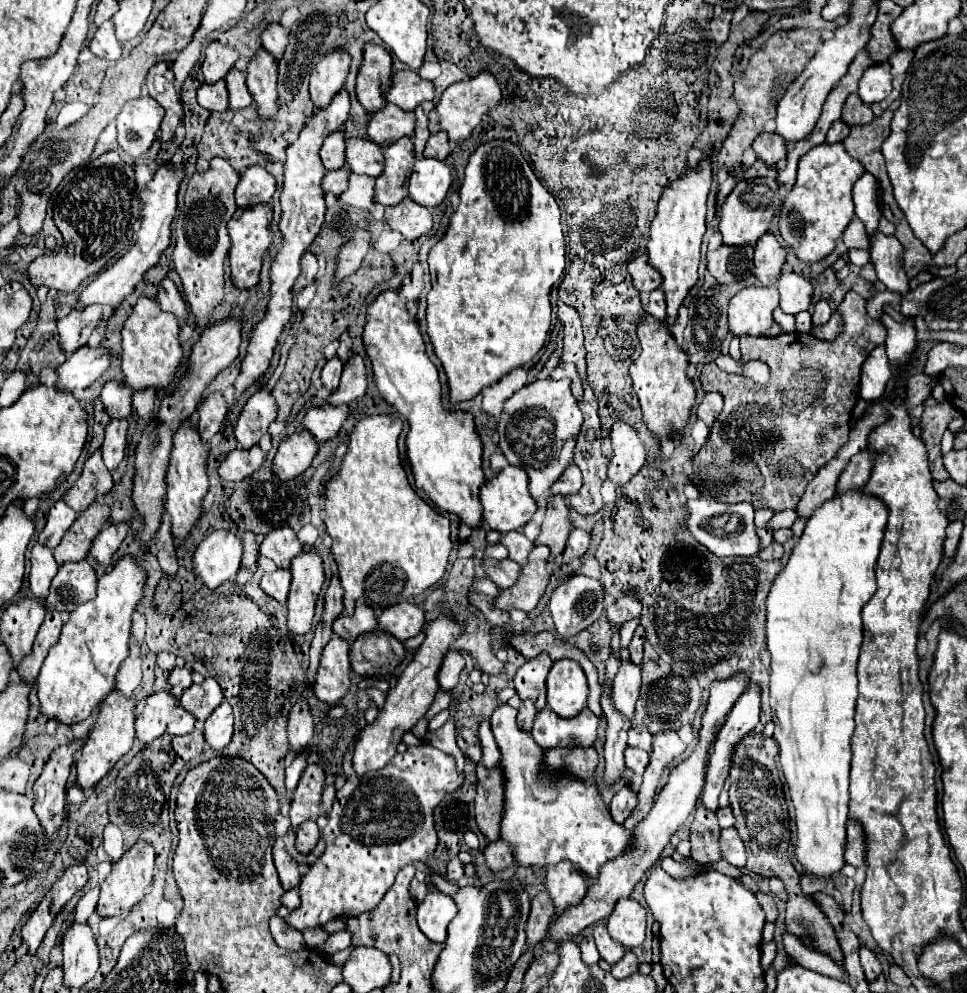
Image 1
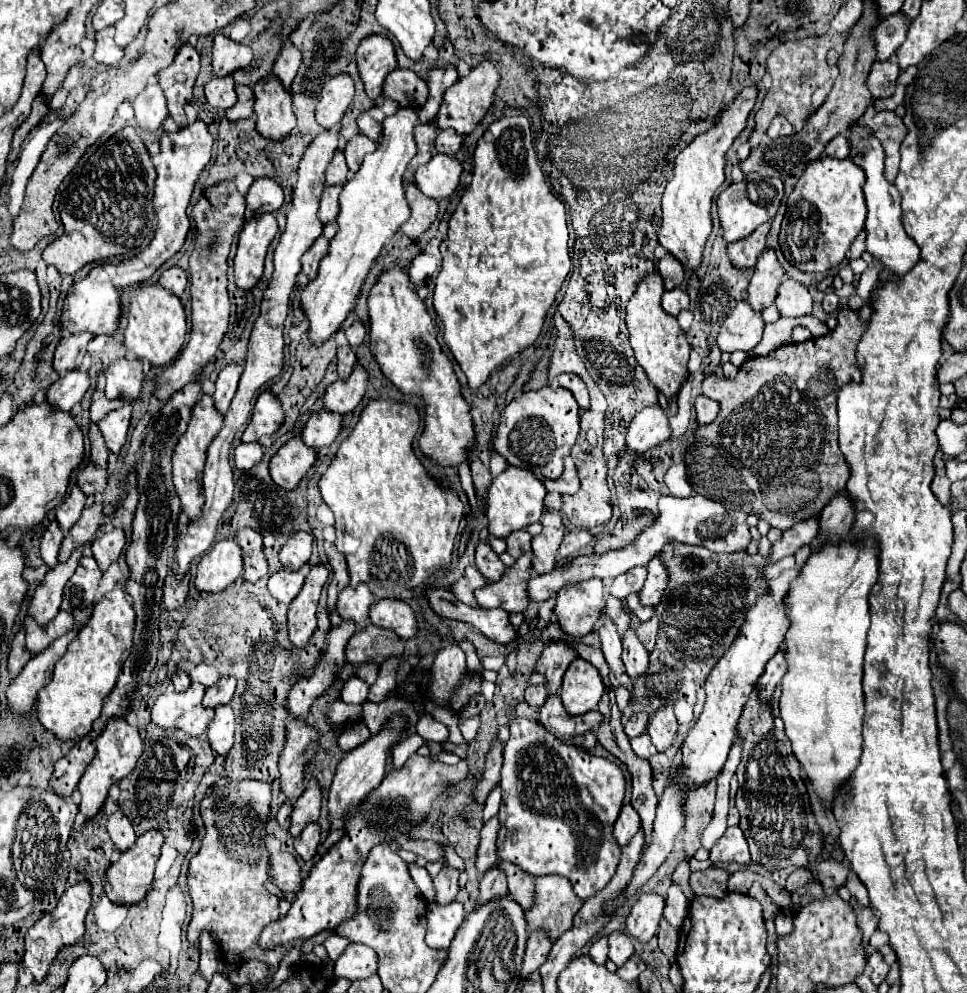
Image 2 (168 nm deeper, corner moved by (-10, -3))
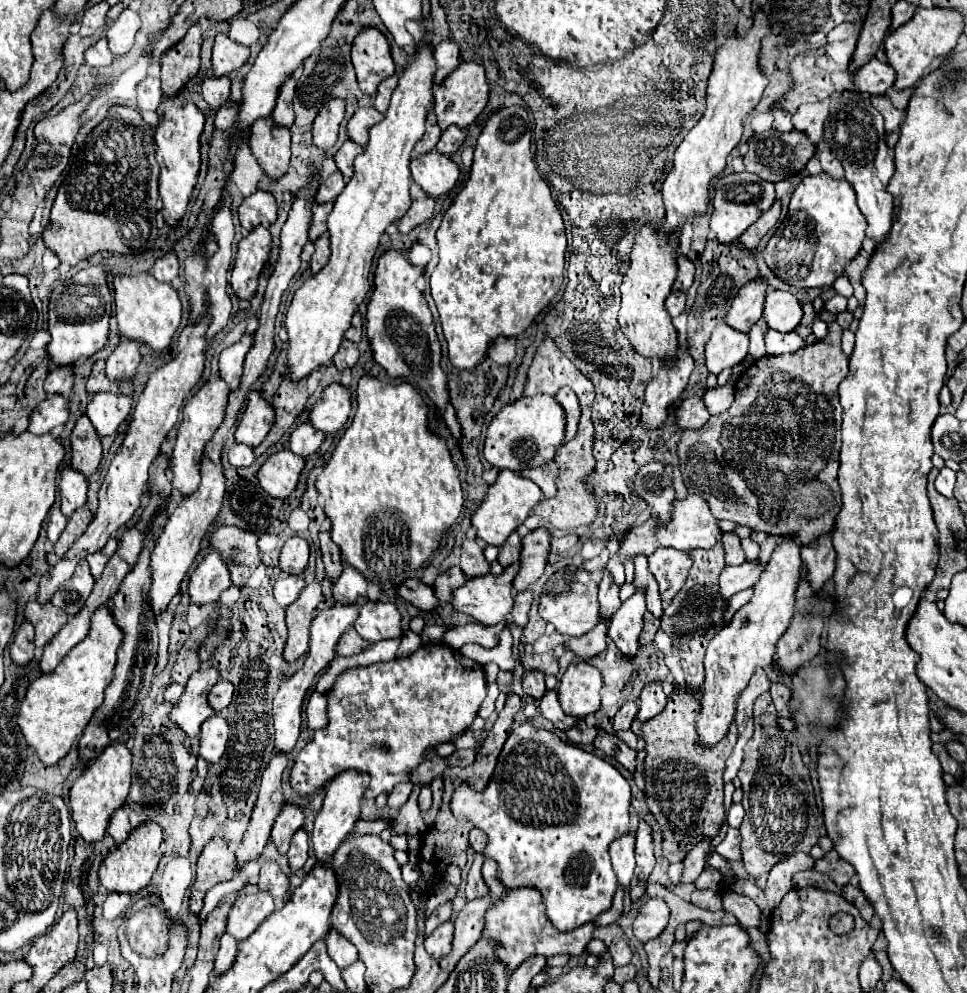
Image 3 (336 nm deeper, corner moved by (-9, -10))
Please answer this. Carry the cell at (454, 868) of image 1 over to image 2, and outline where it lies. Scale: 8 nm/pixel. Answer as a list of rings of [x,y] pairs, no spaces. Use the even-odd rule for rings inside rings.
[[[444,865],[442,871],[436,877],[432,877],[432,885],[436,889],[436,903],[438,905],[448,905],[456,899],[458,875],[460,875],[458,869]]]

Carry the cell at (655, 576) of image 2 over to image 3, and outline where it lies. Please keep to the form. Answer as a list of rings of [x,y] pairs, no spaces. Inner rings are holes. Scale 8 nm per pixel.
[[[657,548],[649,556],[649,572],[655,576],[661,592],[661,600],[669,602],[685,584],[691,568],[691,558],[687,552],[673,548]]]

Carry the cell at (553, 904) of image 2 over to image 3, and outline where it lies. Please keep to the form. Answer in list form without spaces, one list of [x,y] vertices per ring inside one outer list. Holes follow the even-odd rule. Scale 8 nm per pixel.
[[[513,888],[509,894],[495,902],[493,908],[487,910],[485,916],[487,924],[483,930],[485,938],[495,938],[503,946],[497,950],[497,956],[507,964],[511,972],[519,968],[523,960],[529,956],[555,956],[555,954],[569,954],[569,956],[581,956],[585,952],[585,946],[593,938],[593,926],[581,926],[571,932],[561,932],[553,928],[549,916],[545,916],[545,902],[541,900],[541,892],[537,888]]]

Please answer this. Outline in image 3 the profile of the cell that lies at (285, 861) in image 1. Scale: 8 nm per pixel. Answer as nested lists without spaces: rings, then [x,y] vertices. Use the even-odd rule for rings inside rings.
[[[265,862],[259,874],[259,888],[271,892],[273,898],[283,898],[287,886],[289,878],[281,872],[281,868],[275,862]]]

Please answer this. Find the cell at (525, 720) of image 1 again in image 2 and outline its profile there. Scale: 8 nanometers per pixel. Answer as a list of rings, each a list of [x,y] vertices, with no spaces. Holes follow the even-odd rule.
[[[530,685],[524,693],[524,699],[528,705],[534,705],[534,707],[542,707],[542,703],[546,701],[546,689],[544,685]]]

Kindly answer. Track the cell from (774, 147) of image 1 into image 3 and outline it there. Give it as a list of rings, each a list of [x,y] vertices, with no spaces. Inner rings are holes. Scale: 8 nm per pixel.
[[[773,110],[773,116],[775,116],[773,128],[775,128],[777,132],[789,132],[789,130],[793,130],[791,114],[789,114],[789,112],[785,112],[785,110]]]

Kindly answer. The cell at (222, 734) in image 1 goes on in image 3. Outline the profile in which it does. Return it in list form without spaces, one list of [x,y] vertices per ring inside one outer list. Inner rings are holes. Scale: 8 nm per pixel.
[[[221,714],[211,716],[201,724],[201,756],[207,762],[219,762],[225,748],[227,748],[227,738],[229,738],[229,726],[227,720]]]

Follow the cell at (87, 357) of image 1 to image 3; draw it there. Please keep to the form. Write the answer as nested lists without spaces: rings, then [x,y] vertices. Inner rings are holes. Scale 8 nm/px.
[[[47,396],[31,414],[29,432],[47,434],[57,426],[63,426],[69,418],[69,400],[65,396]]]

